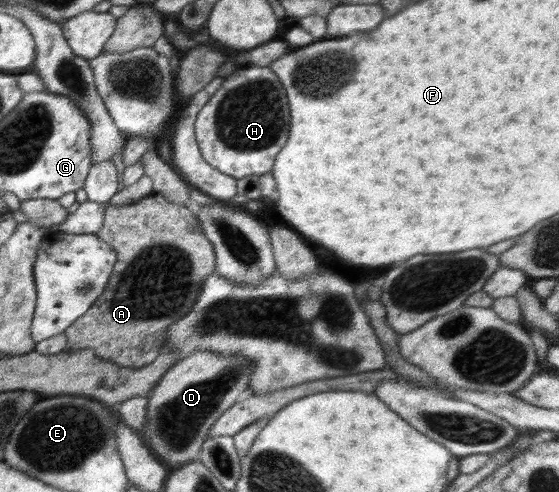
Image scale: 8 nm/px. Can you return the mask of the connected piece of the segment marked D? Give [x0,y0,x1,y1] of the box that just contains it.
[140,350,256,466]

